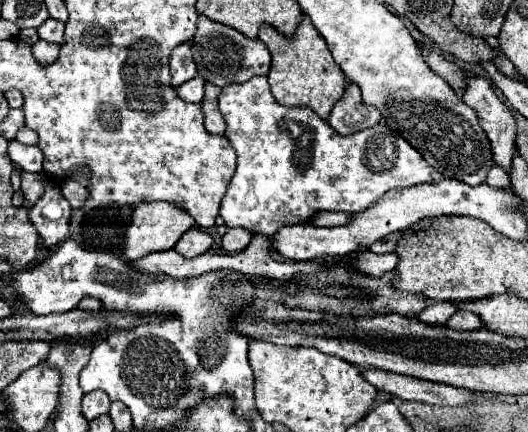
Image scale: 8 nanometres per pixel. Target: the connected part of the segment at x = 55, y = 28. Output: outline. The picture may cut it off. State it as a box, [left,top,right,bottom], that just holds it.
[39,18,65,44]

